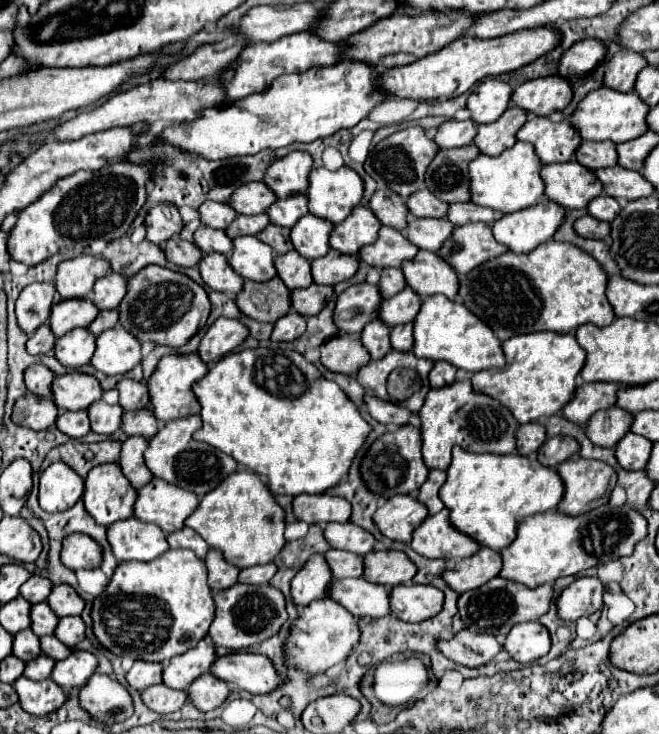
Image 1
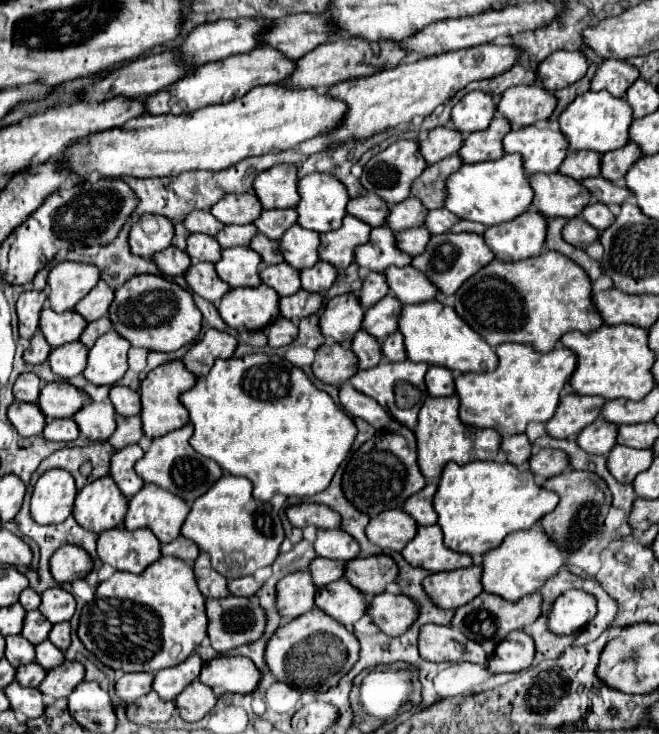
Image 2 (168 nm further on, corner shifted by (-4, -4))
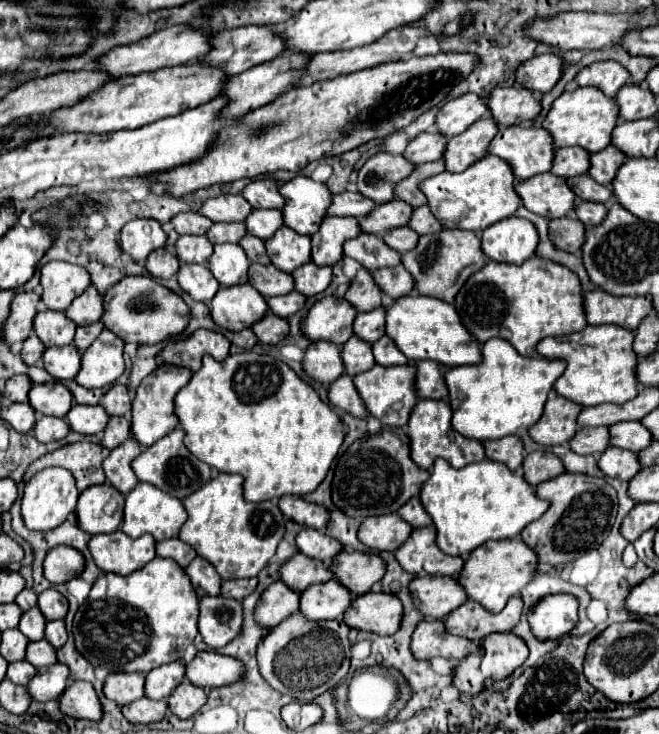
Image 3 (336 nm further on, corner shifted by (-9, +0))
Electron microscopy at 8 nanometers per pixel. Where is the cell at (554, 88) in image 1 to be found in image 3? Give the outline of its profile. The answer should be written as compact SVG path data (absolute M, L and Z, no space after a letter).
M521 84L495 88L487 106L499 126L513 126L517 122L533 120L541 112L541 100L535 98L535 94Z

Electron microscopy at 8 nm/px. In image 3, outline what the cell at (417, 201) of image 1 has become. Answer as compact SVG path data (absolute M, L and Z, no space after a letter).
M391 200L387 204L379 204L369 216L361 218L361 230L363 232L371 232L377 236L387 234L391 228L399 228L399 226L407 226L407 220L411 218L411 212L415 208L411 208L411 204L403 202L403 200Z

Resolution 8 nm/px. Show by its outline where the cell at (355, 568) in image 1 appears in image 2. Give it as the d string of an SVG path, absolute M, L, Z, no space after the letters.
M314 558L308 566L312 574L312 582L316 588L322 588L330 582L336 582L342 578L342 562L330 560L330 558Z

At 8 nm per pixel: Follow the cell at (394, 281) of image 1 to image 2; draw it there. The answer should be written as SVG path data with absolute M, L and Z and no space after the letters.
M368 272L368 276L362 282L362 290L358 294L360 304L364 310L368 310L370 306L374 306L378 300L382 300L388 294L386 288L386 278L378 272Z

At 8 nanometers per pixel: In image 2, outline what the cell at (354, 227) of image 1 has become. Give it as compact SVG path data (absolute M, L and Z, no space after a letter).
M346 216L338 230L320 234L320 260L332 264L336 270L348 268L348 264L354 260L354 248L366 244L366 240L370 238L370 230L372 228L368 224L362 224L362 220Z

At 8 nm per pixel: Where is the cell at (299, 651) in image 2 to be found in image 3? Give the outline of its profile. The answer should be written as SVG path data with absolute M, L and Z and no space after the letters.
M303 614L285 618L259 642L257 662L263 678L277 692L305 702L337 688L351 666L349 630L347 624L337 620L307 620Z

